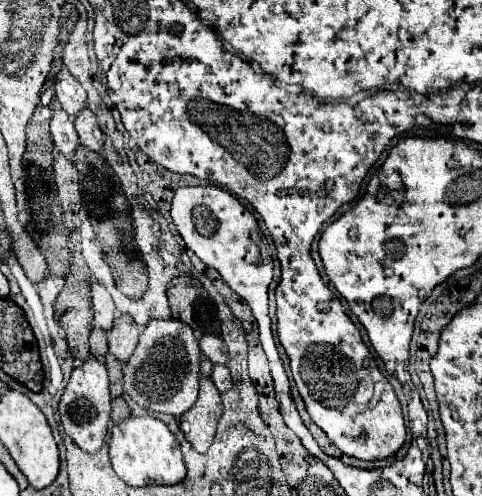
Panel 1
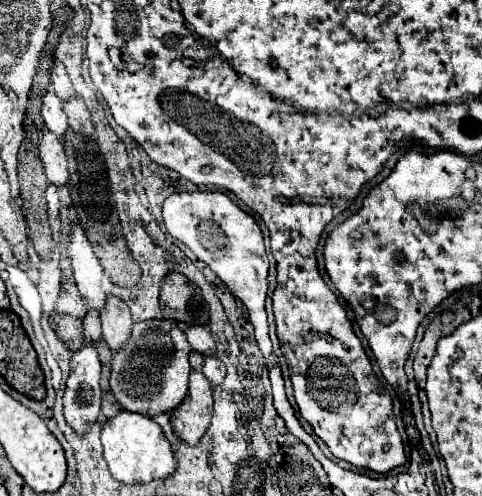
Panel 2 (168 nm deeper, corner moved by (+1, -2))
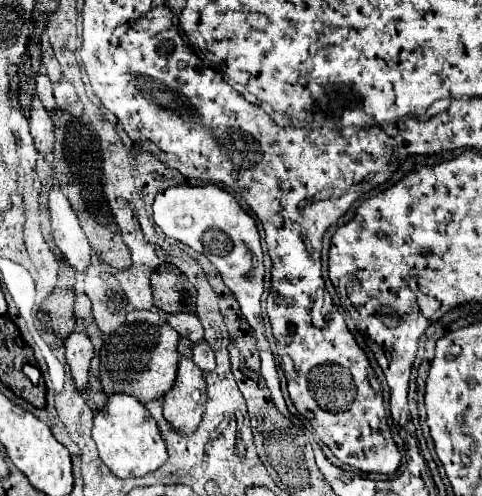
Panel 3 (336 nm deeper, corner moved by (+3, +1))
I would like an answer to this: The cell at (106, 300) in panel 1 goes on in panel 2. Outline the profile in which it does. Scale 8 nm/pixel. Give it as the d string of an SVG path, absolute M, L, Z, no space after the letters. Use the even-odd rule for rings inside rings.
M74 226L72 244L68 248L76 286L90 310L102 310L106 306L106 292L102 286L104 270L92 252L92 246L80 226Z

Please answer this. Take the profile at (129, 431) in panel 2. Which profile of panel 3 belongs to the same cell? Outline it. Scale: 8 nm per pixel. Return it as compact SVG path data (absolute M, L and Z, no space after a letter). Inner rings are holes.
M124 393L110 395L106 405L96 411L92 439L96 441L100 459L106 463L106 467L122 479L148 475L162 467L168 459L164 439L160 437L156 421L150 417L148 409L140 401L136 401L136 397Z

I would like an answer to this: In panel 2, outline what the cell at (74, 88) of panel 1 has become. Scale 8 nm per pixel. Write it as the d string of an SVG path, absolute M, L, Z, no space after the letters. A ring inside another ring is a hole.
M56 62L54 70L52 70L52 82L50 82L50 88L54 90L54 94L56 94L62 102L64 102L64 100L70 100L70 96L74 96L70 78L68 78L66 68L64 68L62 62Z

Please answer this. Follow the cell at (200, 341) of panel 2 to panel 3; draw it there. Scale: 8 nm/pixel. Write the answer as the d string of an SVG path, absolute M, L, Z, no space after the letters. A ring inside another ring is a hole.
M172 313L166 317L166 321L180 337L190 339L192 343L198 343L204 339L204 329L194 313Z

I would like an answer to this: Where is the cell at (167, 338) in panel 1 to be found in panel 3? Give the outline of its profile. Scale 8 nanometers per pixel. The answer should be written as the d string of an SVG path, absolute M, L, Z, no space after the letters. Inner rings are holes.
M130 311L126 313L124 325L112 335L106 337L102 349L100 349L100 383L108 395L112 393L126 393L136 397L142 403L148 403L152 399L162 399L164 393L168 393L176 379L178 369L178 333L168 325L164 315L154 311ZM106 347L108 355L114 351L120 355L114 359L114 365L118 369L110 371L110 379L106 373ZM124 361L124 365L122 365ZM122 365L122 367L120 367Z

